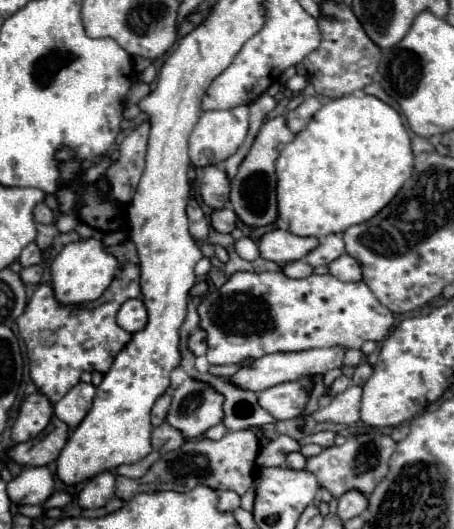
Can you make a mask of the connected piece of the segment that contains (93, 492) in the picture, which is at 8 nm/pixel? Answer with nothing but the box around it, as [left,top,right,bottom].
[78,471,116,509]

